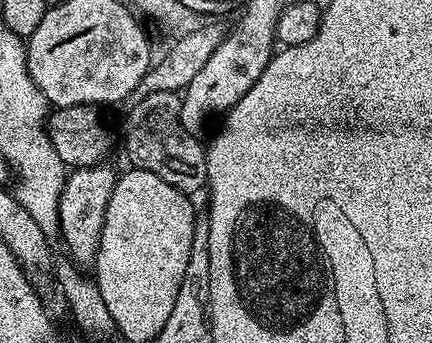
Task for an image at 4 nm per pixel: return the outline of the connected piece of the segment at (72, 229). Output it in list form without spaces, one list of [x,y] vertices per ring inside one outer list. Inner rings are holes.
[[[96,165],[94,167],[77,167],[68,174],[63,192],[61,193],[61,205],[59,206],[59,233],[61,243],[67,246],[67,251],[76,264],[94,264],[95,254],[101,241],[101,229],[105,225],[105,209],[109,205],[109,197],[115,188],[117,171],[108,165]]]

